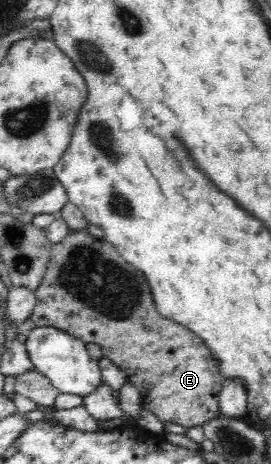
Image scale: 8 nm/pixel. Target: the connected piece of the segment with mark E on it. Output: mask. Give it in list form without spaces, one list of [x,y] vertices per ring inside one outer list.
[[[68,229],[60,243],[52,244],[46,271],[34,291],[36,303],[31,313],[34,326],[54,327],[79,338],[84,344],[98,345],[103,358],[124,371],[127,382],[140,392],[143,405],[160,421],[172,421],[189,428],[220,415],[219,395],[226,380],[217,359],[194,331],[159,315],[144,274],[130,265],[111,243],[95,238],[88,230]]]

